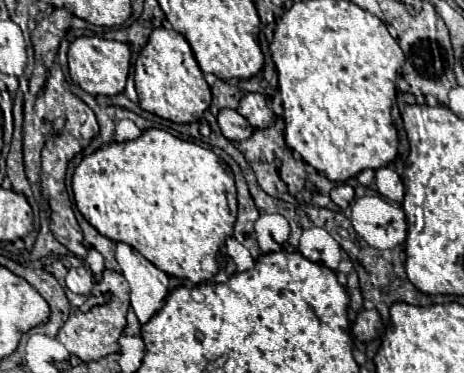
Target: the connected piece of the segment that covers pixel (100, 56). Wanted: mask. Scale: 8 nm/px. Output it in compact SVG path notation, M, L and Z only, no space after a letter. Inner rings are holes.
M79 37L69 47L69 73L73 83L91 95L117 95L125 89L131 51L127 43L107 41L103 37Z

